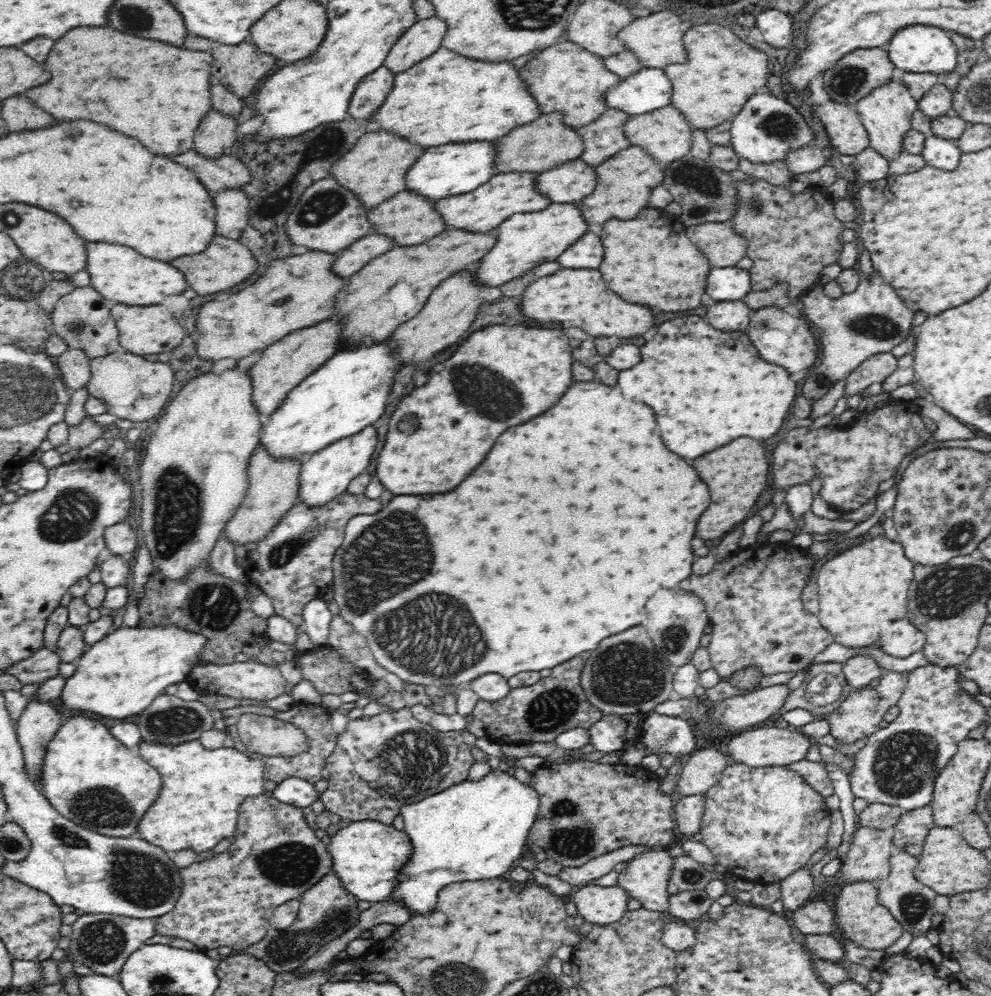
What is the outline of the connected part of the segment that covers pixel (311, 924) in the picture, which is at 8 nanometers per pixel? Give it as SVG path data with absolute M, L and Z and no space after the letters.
M333 870L323 876L319 883L306 890L299 901L300 908L292 925L284 930L270 928L258 943L244 951L257 960L262 960L267 968L276 974L300 969L308 958L312 958L319 949L339 938L342 932L350 928L361 912L358 909L359 900L346 893Z

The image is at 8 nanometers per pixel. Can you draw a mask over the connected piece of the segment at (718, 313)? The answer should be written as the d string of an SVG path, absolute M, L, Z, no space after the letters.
M743 300L708 302L704 319L722 332L746 331L753 311Z

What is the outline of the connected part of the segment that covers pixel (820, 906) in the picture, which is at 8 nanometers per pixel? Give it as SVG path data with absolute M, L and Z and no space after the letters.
M827 898L821 901L806 902L794 911L791 923L805 936L810 934L838 936L835 912Z

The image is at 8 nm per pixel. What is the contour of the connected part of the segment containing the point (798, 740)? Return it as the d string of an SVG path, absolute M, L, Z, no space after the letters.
M774 722L736 734L726 746L726 755L729 762L750 767L786 766L804 759L813 743L815 742L803 735L799 729Z

